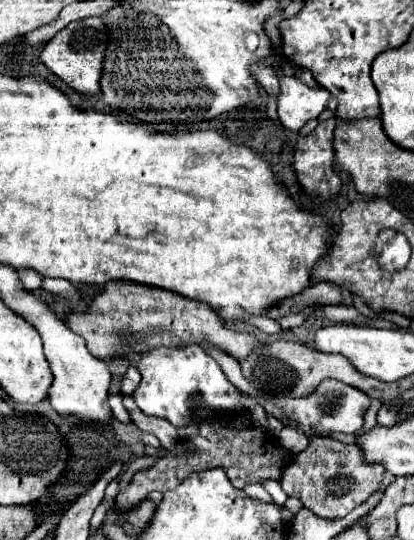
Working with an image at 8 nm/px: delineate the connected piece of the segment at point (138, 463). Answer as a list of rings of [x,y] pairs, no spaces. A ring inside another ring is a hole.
[[[159,455],[154,456],[154,458],[153,456],[140,456],[140,457],[133,458],[131,460],[131,462],[133,463],[130,463],[126,471],[122,473],[121,479],[123,480],[120,479],[119,482],[120,491],[124,491],[127,488],[128,479],[131,479],[133,474],[135,474],[137,470],[139,471],[141,469],[152,466],[153,464],[155,464],[158,457]]]

